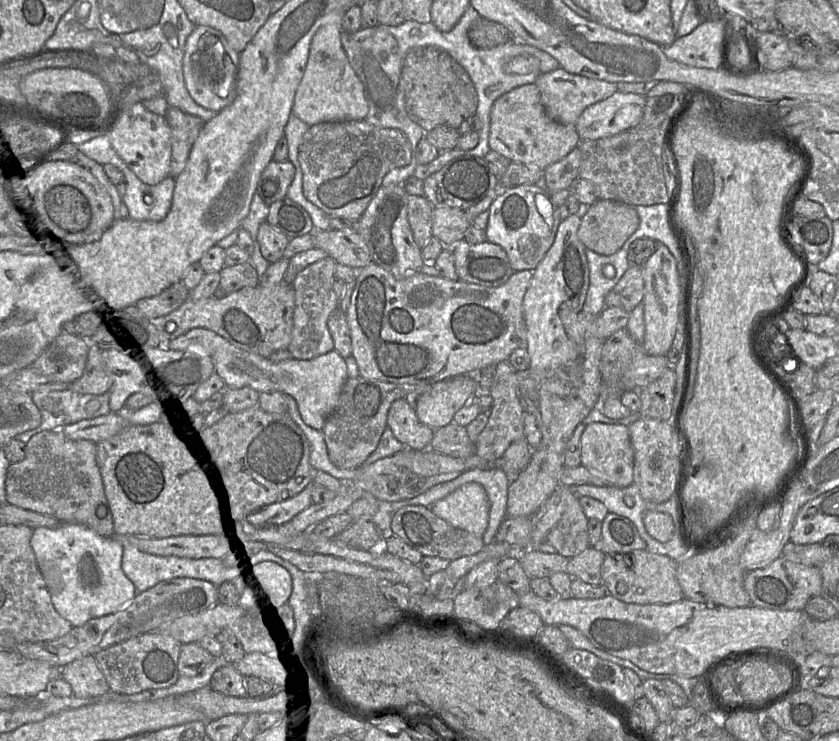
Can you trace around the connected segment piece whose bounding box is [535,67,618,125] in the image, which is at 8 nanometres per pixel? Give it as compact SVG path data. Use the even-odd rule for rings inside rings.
M561 67L551 72L538 75L535 85L540 92L541 103L546 113L552 119L565 125L574 125L588 106L618 91L617 83L572 74Z

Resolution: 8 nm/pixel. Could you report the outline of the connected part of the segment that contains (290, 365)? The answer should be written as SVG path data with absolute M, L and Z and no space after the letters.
M194 328L171 339L169 348L208 355L213 361L215 372L222 377L226 387L250 387L259 393L278 391L292 396L297 402L304 422L319 431L323 429L326 419L337 407L342 387L349 378L345 359L335 350L310 360L291 358L273 362L268 358L237 348L206 328Z

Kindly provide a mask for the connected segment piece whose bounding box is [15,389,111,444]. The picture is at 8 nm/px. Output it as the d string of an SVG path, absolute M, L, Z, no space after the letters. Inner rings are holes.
M71 389L63 391L35 391L31 398L41 414L38 428L18 434L15 439L27 443L41 431L59 430L82 420L92 419L111 413L110 394L80 394Z

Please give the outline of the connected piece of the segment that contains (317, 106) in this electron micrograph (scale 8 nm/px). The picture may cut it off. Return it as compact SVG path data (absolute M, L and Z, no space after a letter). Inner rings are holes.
M333 10L311 40L305 72L297 87L292 108L293 114L310 126L328 121L363 120L368 113L363 84L341 44L342 20L346 10Z

